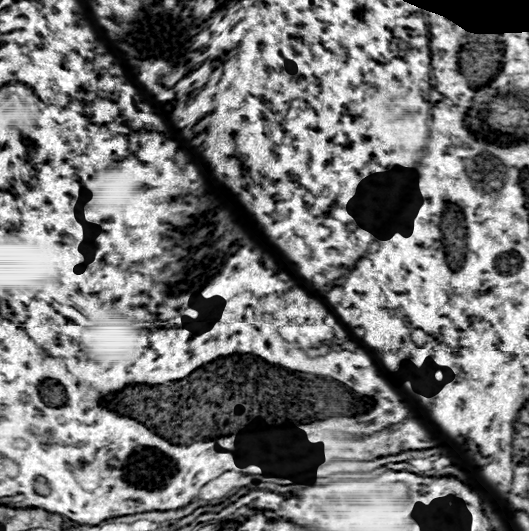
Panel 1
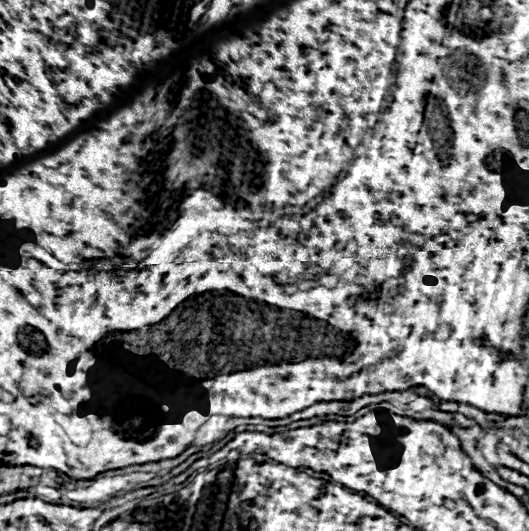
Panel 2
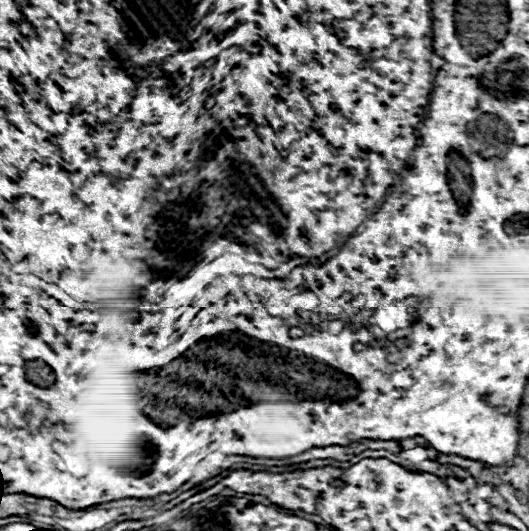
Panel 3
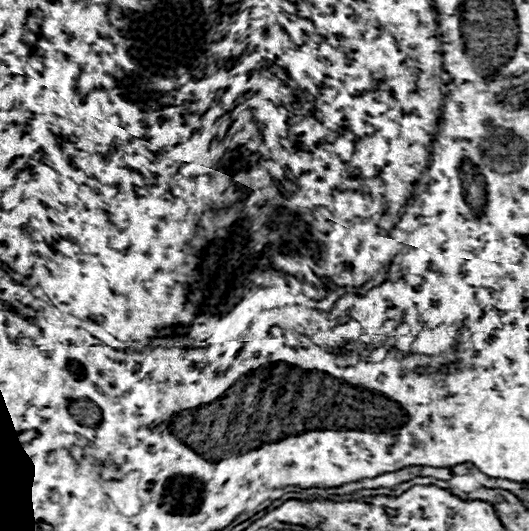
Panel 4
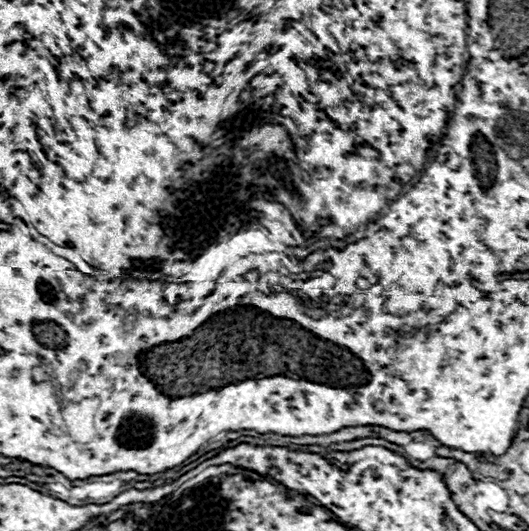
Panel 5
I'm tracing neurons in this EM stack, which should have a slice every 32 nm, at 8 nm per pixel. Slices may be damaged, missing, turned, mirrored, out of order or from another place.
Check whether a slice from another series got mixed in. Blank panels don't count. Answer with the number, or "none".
none

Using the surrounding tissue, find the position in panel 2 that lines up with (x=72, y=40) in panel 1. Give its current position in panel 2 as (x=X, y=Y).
(x=31, y=19)

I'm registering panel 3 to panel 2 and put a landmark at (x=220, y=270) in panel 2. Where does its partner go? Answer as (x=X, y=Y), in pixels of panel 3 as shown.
(x=232, y=314)

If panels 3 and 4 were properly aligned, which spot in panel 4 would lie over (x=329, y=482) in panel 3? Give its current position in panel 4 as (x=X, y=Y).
(x=380, y=511)

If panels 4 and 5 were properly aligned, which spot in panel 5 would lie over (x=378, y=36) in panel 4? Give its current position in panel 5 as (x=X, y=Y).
(x=406, y=5)

